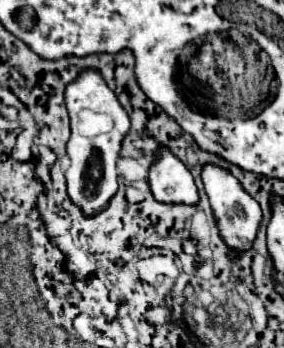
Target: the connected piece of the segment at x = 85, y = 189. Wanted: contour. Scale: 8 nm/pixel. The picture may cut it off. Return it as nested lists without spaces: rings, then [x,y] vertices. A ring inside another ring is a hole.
[[[86,68],[74,82],[66,86],[66,108],[70,114],[72,136],[68,142],[70,168],[66,170],[68,196],[84,214],[96,214],[106,208],[108,200],[118,190],[116,160],[122,150],[122,142],[130,130],[130,118],[118,96],[108,88],[102,74],[94,68]],[[82,110],[90,112],[90,118],[82,120]]]

